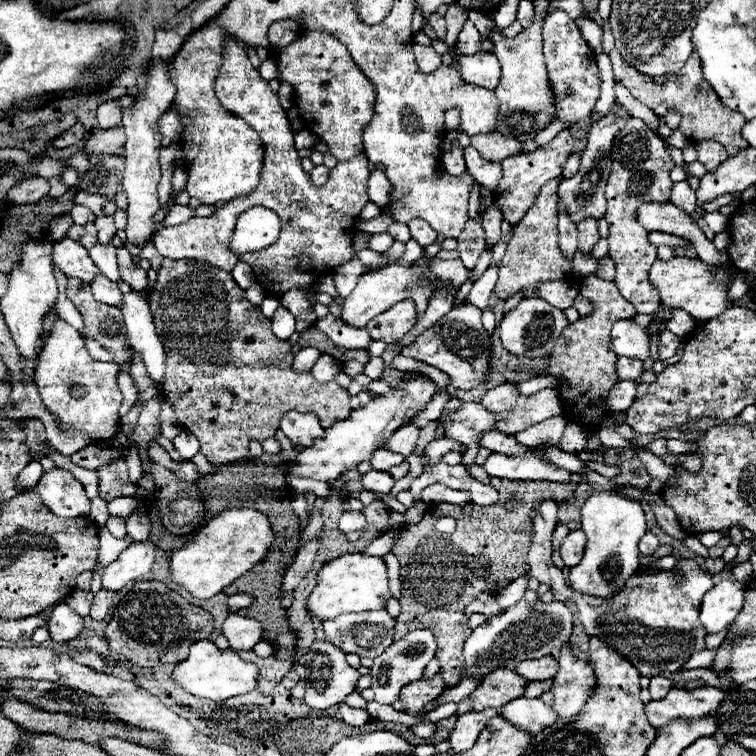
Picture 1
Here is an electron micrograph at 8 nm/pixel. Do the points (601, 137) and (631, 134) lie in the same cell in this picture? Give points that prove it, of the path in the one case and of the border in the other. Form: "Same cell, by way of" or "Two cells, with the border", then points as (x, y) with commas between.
Two cells, with the border (604, 217), (606, 216), (607, 209), (606, 185), (612, 168), (611, 150), (613, 149), (617, 134), (632, 118)

